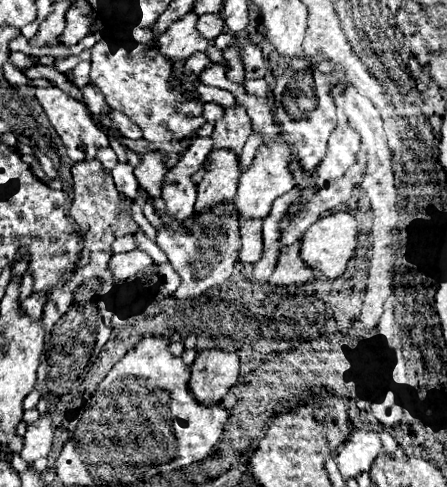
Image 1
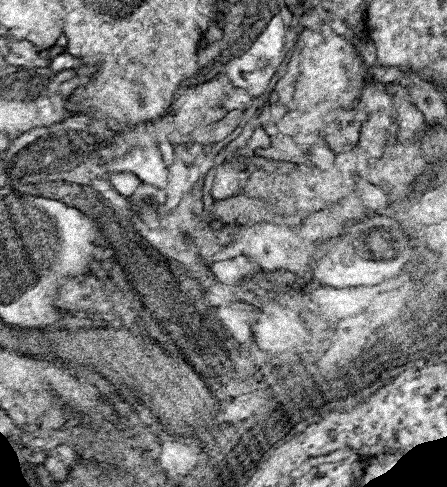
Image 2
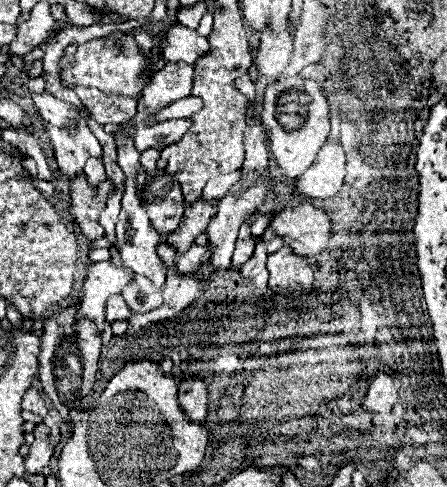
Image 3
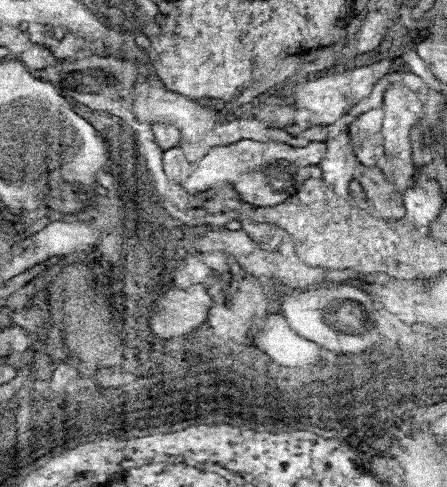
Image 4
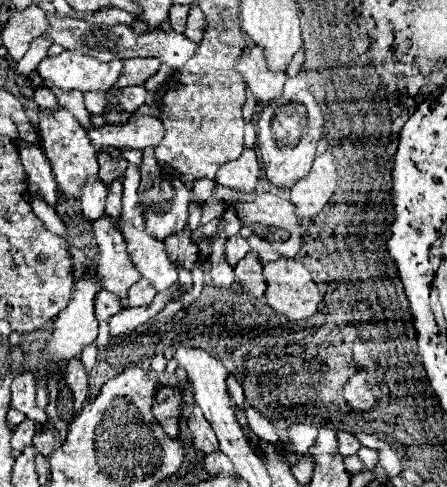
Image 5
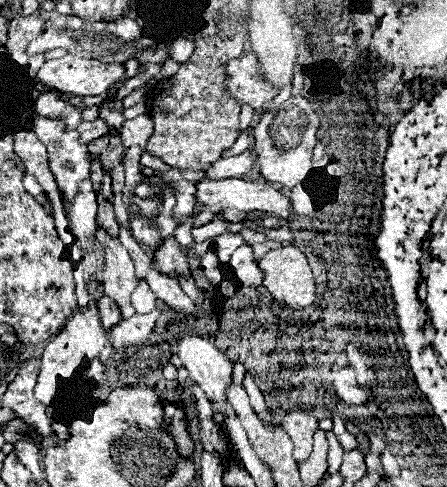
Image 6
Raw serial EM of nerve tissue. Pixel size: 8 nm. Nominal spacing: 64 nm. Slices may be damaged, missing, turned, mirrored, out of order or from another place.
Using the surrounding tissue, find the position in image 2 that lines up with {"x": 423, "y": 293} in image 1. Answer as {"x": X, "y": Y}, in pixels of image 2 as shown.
{"x": 278, "y": 441}

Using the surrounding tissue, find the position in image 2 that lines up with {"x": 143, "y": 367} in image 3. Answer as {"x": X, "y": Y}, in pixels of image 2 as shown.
{"x": 79, "y": 227}

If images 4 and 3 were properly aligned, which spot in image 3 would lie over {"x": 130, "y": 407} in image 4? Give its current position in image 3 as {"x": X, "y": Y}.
{"x": 392, "y": 321}

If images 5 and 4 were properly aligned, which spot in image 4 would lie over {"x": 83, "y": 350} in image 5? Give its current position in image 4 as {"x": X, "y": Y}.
{"x": 123, "y": 104}

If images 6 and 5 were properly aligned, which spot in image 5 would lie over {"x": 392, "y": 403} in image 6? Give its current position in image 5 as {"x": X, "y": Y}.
{"x": 397, "y": 405}

